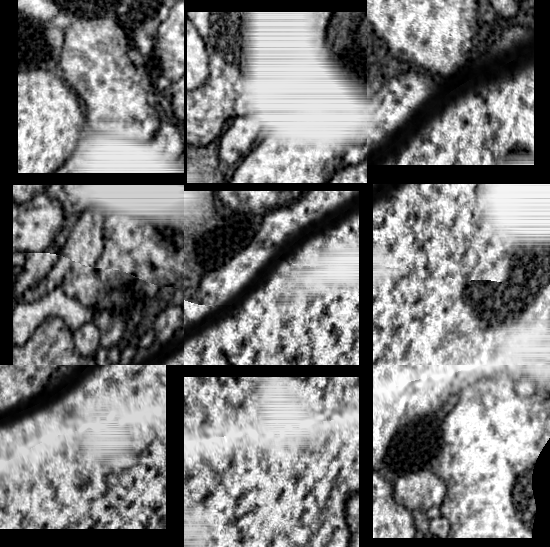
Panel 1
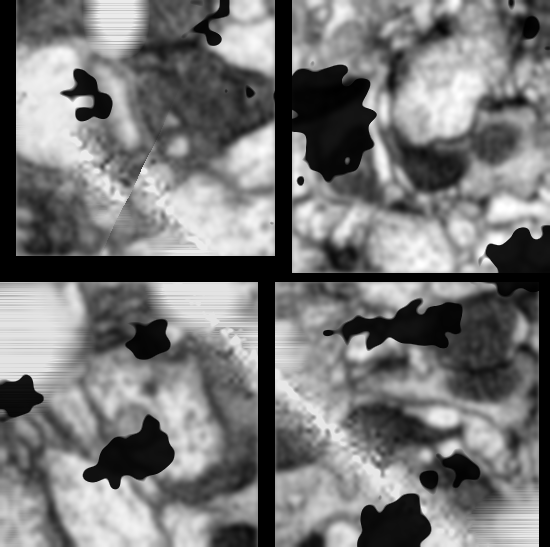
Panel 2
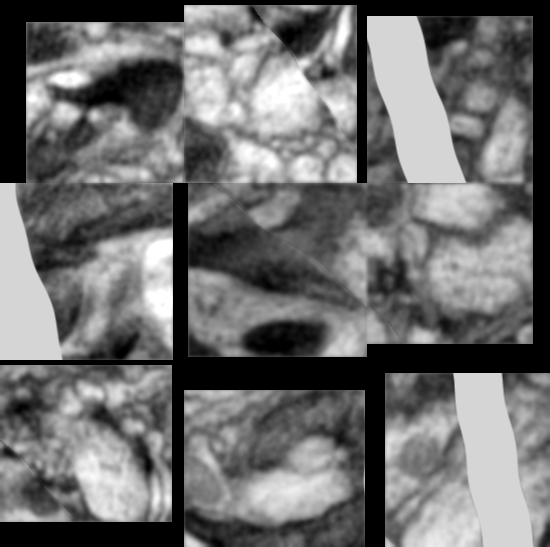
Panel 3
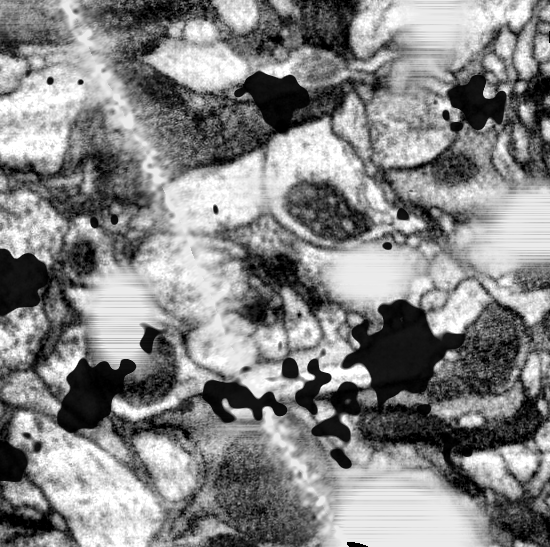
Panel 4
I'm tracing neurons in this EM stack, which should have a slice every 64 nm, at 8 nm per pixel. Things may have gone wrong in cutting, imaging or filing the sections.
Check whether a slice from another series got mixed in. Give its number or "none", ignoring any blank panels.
1

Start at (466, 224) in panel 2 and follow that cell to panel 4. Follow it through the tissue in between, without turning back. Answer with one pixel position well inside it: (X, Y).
(446, 270)

